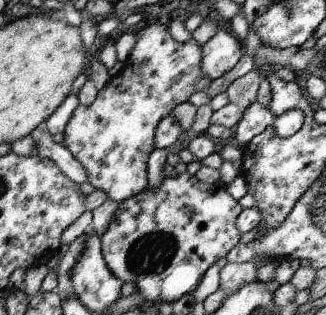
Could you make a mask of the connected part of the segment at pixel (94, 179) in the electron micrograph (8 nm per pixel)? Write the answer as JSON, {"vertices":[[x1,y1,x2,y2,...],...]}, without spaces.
{"vertices":[[163,23,157,24,142,24,139,26,138,39,134,44,131,54,127,57,127,60,124,62,124,67,114,76,110,77,107,85,97,93,96,99,93,101,93,104,89,106,79,105,77,110,74,110,73,118,66,126,64,130,64,140,61,144,65,145,67,150,72,152,72,155,75,157,75,160,85,169,87,173,87,182,93,186,93,188,105,192,106,196,115,202,123,202,128,198,134,197,139,193,143,192,149,185,149,160,150,154,153,152,154,148,154,136,155,129,157,125,163,118,167,117,170,112,181,103,187,101,189,96,199,90,206,90,209,88,212,81,203,74,201,64,202,64,202,47,197,43,190,40,188,43,180,44,177,43,169,34,168,26]]}

